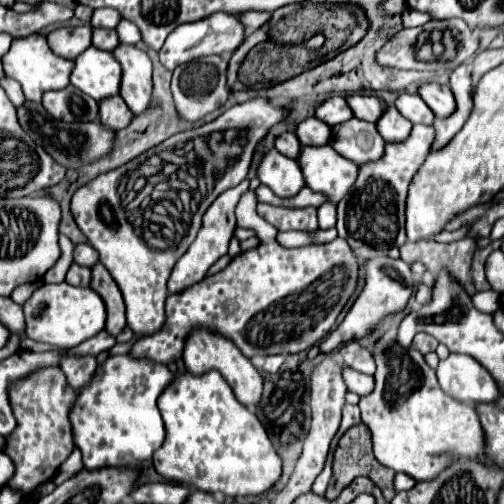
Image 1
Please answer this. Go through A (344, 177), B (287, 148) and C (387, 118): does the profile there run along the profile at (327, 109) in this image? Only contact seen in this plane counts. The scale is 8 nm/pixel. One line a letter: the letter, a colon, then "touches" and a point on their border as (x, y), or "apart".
A: apart
B: apart
C: apart

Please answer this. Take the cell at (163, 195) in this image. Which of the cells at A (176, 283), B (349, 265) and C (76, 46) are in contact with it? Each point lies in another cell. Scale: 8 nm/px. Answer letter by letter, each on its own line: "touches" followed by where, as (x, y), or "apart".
A: touches (198, 231)
B: touches (163, 320)
C: apart

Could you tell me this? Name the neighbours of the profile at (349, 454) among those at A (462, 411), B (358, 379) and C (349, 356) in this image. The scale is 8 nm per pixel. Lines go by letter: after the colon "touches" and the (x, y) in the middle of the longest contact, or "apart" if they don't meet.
A: touches (372, 451)
B: apart
C: apart

